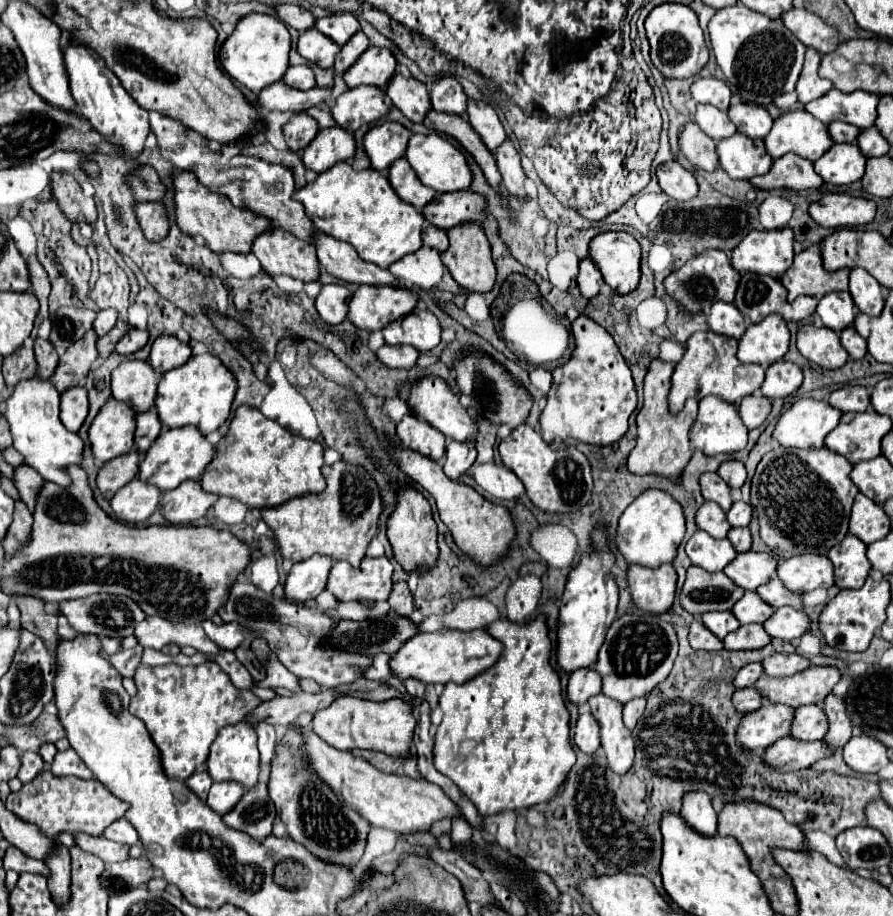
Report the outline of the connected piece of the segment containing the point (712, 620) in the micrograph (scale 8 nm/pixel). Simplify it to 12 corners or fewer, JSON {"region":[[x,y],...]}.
{"region":[[731,612],[701,614],[701,622],[719,640],[741,626]]}

